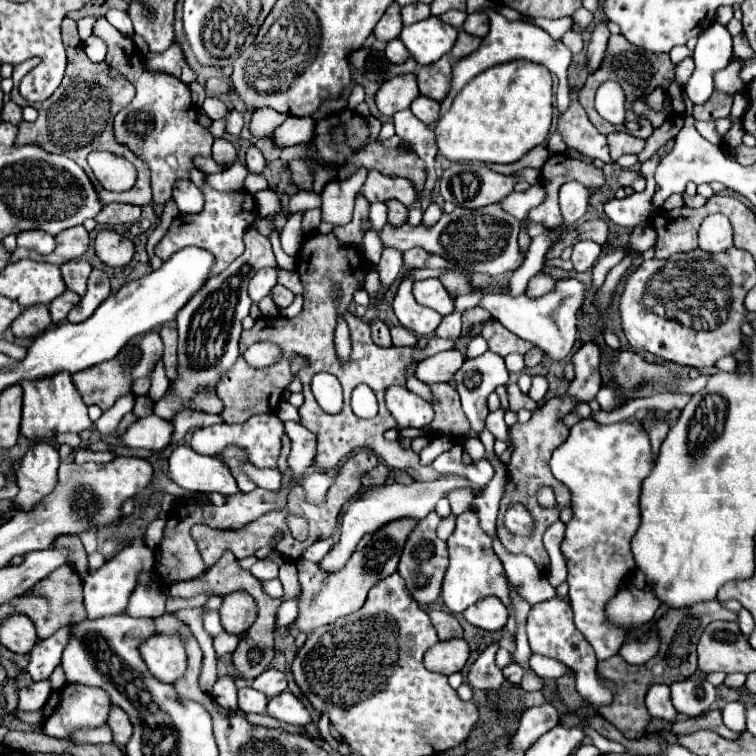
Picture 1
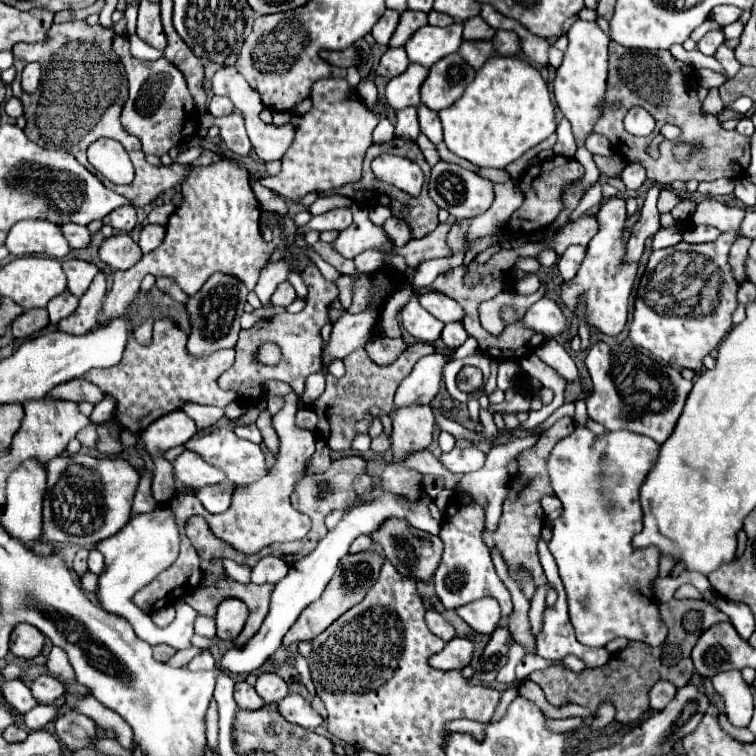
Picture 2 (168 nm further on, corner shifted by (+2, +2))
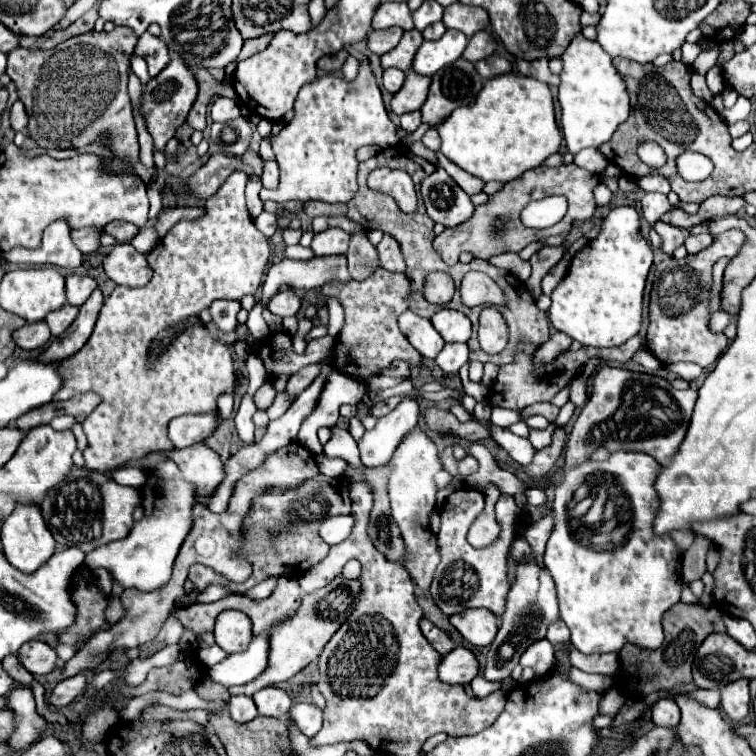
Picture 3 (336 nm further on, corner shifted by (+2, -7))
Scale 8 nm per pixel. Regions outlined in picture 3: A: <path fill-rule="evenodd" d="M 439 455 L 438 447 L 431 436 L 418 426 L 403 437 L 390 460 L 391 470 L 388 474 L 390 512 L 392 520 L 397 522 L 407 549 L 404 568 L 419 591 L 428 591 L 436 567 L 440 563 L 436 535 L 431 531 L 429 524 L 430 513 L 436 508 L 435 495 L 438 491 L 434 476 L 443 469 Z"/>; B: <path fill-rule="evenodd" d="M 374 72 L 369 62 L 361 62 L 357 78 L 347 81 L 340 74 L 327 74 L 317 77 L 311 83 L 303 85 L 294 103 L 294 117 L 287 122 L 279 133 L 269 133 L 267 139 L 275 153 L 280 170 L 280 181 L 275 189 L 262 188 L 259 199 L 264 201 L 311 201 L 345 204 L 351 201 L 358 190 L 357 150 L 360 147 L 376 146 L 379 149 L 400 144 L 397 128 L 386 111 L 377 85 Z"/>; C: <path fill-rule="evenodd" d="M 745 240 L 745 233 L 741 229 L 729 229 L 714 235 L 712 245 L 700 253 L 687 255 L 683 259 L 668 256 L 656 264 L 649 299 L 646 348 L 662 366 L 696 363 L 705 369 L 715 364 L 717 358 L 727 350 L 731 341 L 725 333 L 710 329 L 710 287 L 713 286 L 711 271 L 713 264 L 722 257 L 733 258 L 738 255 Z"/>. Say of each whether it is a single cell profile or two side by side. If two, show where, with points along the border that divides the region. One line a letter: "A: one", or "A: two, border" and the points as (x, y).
A: one
B: one
C: one

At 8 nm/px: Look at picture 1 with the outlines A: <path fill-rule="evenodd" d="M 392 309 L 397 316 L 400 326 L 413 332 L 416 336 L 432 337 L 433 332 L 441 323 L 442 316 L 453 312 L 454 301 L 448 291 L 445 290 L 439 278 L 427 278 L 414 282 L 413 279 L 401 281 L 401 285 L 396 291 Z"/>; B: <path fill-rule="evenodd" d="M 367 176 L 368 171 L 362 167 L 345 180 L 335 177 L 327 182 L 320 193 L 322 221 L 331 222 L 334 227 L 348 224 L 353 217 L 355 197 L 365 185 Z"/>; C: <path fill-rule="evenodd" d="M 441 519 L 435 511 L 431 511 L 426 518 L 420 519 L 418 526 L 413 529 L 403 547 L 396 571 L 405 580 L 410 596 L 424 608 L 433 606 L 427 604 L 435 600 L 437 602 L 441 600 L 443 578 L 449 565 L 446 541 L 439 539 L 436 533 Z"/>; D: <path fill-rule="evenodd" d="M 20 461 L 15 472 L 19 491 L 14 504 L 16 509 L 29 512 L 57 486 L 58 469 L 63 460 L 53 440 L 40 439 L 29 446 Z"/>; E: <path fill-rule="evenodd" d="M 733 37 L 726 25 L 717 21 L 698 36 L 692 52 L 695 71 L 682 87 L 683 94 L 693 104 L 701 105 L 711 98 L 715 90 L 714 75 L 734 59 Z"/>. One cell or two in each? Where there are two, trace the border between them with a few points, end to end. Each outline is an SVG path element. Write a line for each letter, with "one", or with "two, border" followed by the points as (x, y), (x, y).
A: two, border (414, 282), (411, 285), (412, 295), (420, 303), (427, 305), (442, 315)
B: one
C: one
D: one
E: one

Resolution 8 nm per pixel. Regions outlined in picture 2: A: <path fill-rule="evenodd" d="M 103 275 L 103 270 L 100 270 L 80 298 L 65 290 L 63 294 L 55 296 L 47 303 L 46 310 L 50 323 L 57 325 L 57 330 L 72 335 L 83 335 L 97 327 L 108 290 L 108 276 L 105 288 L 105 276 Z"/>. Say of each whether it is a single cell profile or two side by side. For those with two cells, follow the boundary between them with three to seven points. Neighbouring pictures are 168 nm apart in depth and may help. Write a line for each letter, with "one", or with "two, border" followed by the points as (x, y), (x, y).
A: two, border (80, 298), (78, 306), (67, 317), (64, 317), (56, 324)

